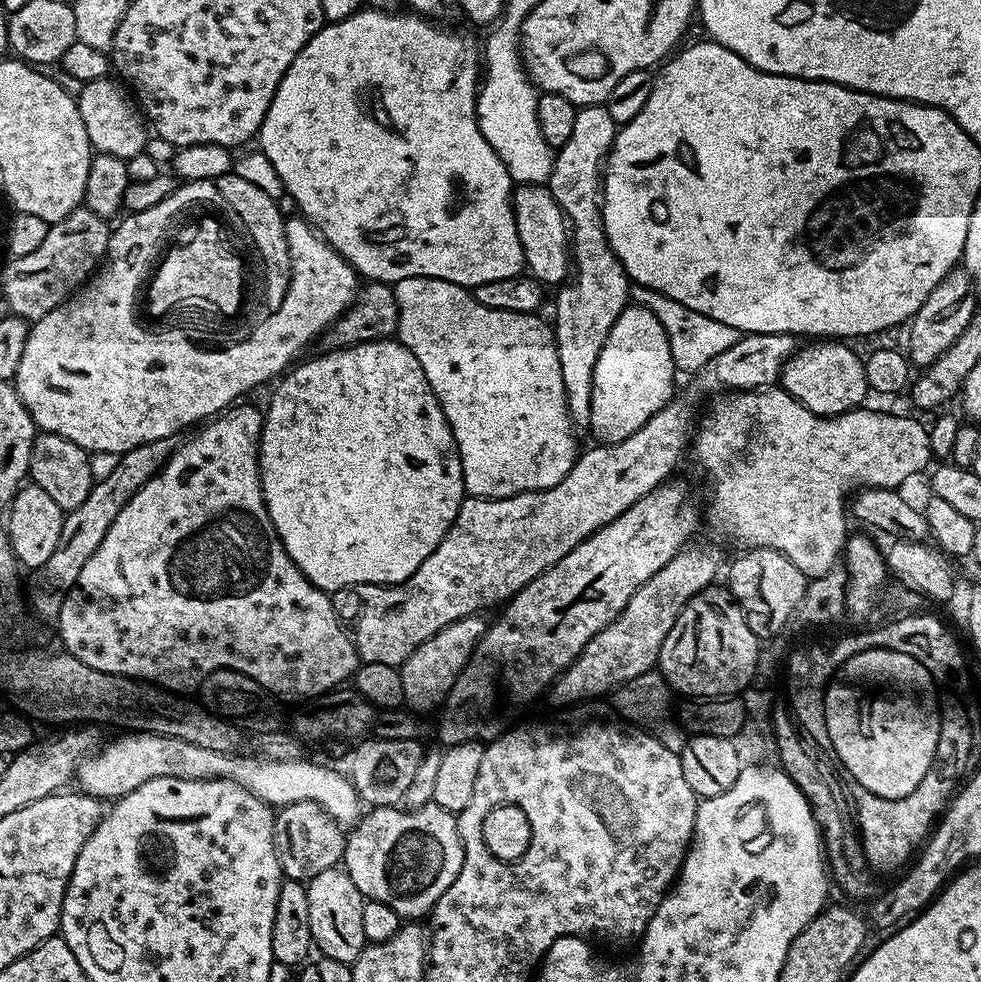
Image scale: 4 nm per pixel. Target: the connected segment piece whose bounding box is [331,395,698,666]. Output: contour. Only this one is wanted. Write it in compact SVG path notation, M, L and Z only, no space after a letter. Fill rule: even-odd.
M677 395L642 430L630 434L617 444L597 443L589 452L581 451L576 463L562 482L553 488L543 488L541 492L522 492L519 496L507 496L501 500L466 498L460 504L456 520L444 536L444 540L418 566L418 570L403 584L381 586L378 584L356 584L352 588L341 588L331 593L336 614L346 625L356 646L357 657L363 663L382 662L386 666L404 663L422 642L438 634L446 626L467 616L483 613L483 608L503 605L517 592L538 578L547 568L552 568L570 550L574 550L600 528L614 522L630 506L634 506L646 494L650 494L676 468L684 447L689 447L694 436L694 421L697 419L696 400L692 396Z

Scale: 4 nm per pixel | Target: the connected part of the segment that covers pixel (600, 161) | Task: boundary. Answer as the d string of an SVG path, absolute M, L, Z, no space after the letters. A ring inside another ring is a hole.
M589 104L581 107L574 118L570 138L555 153L552 173L546 185L563 210L564 219L570 229L570 260L574 265L574 279L556 300L554 335L568 413L572 416L573 425L582 430L587 429L590 422L590 398L598 354L602 354L602 346L614 322L622 315L630 300L629 278L624 273L620 260L612 253L600 213L602 169L608 152L612 149L612 143L616 141L617 131L618 125L614 118L610 118L607 106Z

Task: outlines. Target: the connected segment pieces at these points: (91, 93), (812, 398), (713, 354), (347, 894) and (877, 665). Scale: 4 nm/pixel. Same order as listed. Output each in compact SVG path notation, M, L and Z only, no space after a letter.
M105 78L83 85L78 103L88 141L97 153L105 152L128 161L144 150L150 135L149 125L140 105L119 79Z
M812 342L809 348L801 347L784 363L779 383L784 391L804 404L821 418L840 416L865 403L864 395L870 389L866 382L863 359L855 356L844 342Z
M637 287L634 296L635 299L636 296L640 299L637 301L643 307L652 311L654 318L658 318L658 322L666 330L666 338L670 342L670 354L681 373L694 374L702 366L706 366L706 362L710 362L710 358L718 358L718 354L722 354L722 350L730 350L730 346L734 346L734 342L738 342L741 338L742 334L737 328L726 326L706 314L698 314L694 310L682 306L677 300L672 300L660 292L653 292L651 288Z
M340 866L317 872L314 879L307 881L306 887L310 902L310 934L318 952L320 948L319 955L337 959L344 964L355 964L361 950L366 946L362 930L365 896Z
M865 648L857 651L856 655L846 661L843 669L837 672L829 683L824 693L824 717L826 718L826 730L830 734L832 743L831 751L836 752L841 766L852 775L851 779L862 785L870 794L887 800L906 798L910 790L914 790L914 786L918 786L918 782L926 778L926 770L930 770L934 762L934 750L938 746L938 730L940 729L940 714L937 701L935 699L932 701L932 688L934 689L932 675L917 660L910 658L910 654L898 654L889 648Z

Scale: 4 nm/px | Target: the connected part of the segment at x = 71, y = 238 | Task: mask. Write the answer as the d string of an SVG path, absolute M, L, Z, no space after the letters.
M83 206L75 208L66 218L51 225L48 229L48 240L42 242L38 250L7 261L9 264L4 268L4 300L8 303L7 311L29 322L35 322L50 314L50 310L54 310L63 300L68 299L97 271L108 251L109 235L109 221L103 220L98 214Z

